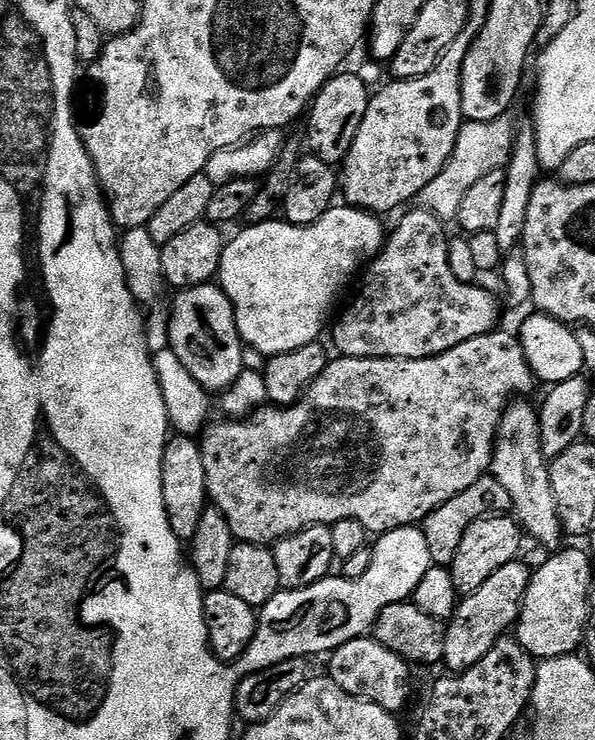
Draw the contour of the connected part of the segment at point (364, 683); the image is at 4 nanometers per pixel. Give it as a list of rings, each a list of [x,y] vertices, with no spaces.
[[[374,638],[346,642],[335,648],[327,660],[327,679],[334,681],[342,690],[346,690],[346,694],[382,706],[382,710],[400,714],[412,696],[412,676],[408,673],[410,671],[408,661],[386,650]]]

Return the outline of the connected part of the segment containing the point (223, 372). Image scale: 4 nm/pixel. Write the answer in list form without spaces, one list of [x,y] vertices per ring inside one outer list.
[[[215,283],[181,289],[175,295],[167,321],[169,348],[203,388],[209,392],[229,389],[245,371],[242,364],[244,343],[237,330],[231,297]]]

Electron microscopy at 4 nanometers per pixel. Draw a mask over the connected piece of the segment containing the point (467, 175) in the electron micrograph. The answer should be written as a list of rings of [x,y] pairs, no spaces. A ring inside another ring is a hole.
[[[503,119],[490,122],[469,120],[460,126],[460,133],[454,142],[454,150],[450,154],[443,170],[432,182],[420,191],[419,207],[432,212],[439,220],[455,221],[458,206],[462,206],[462,198],[466,198],[466,190],[478,182],[478,178],[486,178],[486,174],[503,169],[508,163],[509,151],[513,145],[514,132],[504,128]]]

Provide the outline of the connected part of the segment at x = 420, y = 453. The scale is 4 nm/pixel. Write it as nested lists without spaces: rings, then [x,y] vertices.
[[[503,330],[495,332],[487,332],[478,338],[470,338],[470,342],[462,342],[462,346],[454,346],[454,350],[446,350],[446,354],[438,354],[430,358],[418,358],[417,360],[399,360],[398,358],[354,358],[353,356],[340,356],[339,358],[329,359],[326,370],[322,370],[322,374],[318,374],[318,378],[314,378],[314,382],[309,388],[302,393],[300,400],[294,402],[288,408],[277,408],[275,406],[261,406],[254,412],[247,413],[243,418],[224,418],[228,420],[220,420],[217,424],[209,423],[207,427],[199,433],[198,443],[200,445],[200,453],[202,454],[202,466],[206,466],[206,490],[208,491],[208,499],[211,507],[216,508],[228,520],[228,525],[232,531],[233,537],[242,544],[263,544],[265,546],[275,545],[277,540],[284,540],[287,536],[293,536],[296,532],[306,530],[315,524],[333,525],[343,520],[353,520],[354,522],[362,522],[362,526],[369,534],[383,534],[394,530],[395,528],[410,528],[413,526],[423,525],[424,519],[434,510],[438,510],[438,506],[442,506],[446,502],[450,502],[450,498],[454,498],[458,494],[462,494],[462,490],[467,490],[469,486],[474,486],[474,482],[478,482],[483,476],[489,475],[492,467],[492,446],[496,441],[496,430],[498,422],[502,418],[506,405],[517,394],[528,394],[534,383],[534,375],[530,365],[528,365],[526,354],[523,352],[523,346],[515,335],[512,336]]]

